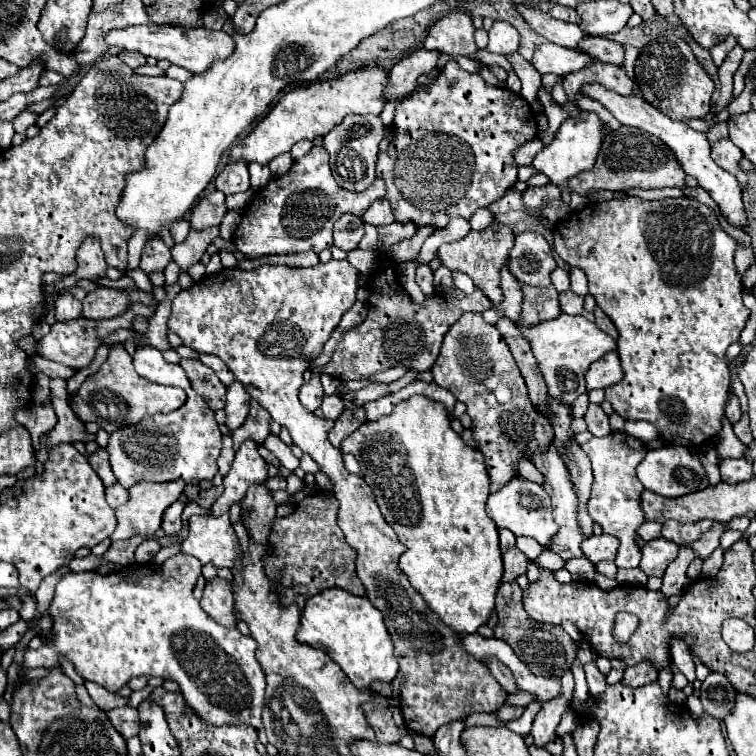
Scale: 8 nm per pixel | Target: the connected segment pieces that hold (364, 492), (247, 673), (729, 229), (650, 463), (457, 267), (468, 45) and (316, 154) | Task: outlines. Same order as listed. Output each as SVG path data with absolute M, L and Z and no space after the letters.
M334 259L328 263L318 263L316 267L308 267L308 269L296 269L286 265L262 265L252 271L244 271L238 267L222 269L214 275L204 275L190 289L182 289L178 293L178 297L172 303L172 315L168 327L182 339L184 345L192 347L194 351L220 357L234 373L236 381L244 385L250 397L256 399L264 409L268 409L268 413L278 425L288 429L292 443L300 447L302 453L310 455L318 463L320 471L326 473L328 479L332 481L334 497L340 503L338 525L346 537L346 543L354 547L358 553L356 559L358 579L362 581L366 589L366 597L372 601L372 605L384 613L384 623L394 643L394 657L400 665L398 673L402 675L400 709L404 715L404 725L412 733L434 737L434 733L442 725L454 719L460 719L470 713L498 711L498 707L502 707L506 699L506 691L496 683L496 679L492 677L486 665L482 665L468 651L464 651L464 647L460 645L460 635L456 631L450 631L450 627L442 625L438 615L430 611L422 595L418 595L418 591L410 585L408 577L400 571L398 559L406 547L398 541L392 527L382 519L376 499L370 487L364 483L364 479L344 469L340 449L336 449L328 441L328 431L334 427L334 421L312 415L306 407L302 407L298 399L298 387L304 381L302 379L304 371L308 369L310 361L314 361L320 355L330 333L338 327L340 317L356 301L358 275L360 273L348 261L334 261Z
M174 555L162 565L130 565L114 573L102 575L90 573L70 573L62 577L56 585L56 595L48 607L48 615L54 621L54 641L42 645L40 649L28 649L24 655L26 667L56 667L58 657L64 655L72 659L80 677L94 681L116 693L132 677L164 677L172 679L182 687L182 695L188 705L214 725L222 723L246 723L258 729L262 725L262 699L264 699L264 671L260 669L254 651L256 641L250 635L242 635L238 629L226 629L214 623L202 609L192 589L200 577L202 563L192 555Z
M620 127L618 131L610 131L604 137L604 143L602 143L600 155L596 159L596 165L590 171L584 171L584 173L576 175L576 179L570 181L570 191L580 193L580 195L588 195L590 191L598 191L598 189L622 191L622 189L628 189L628 187L640 187L640 189L678 187L678 189L684 191L686 197L696 197L701 203L713 208L718 216L720 226L728 235L735 240L741 240L745 247L751 245L750 236L730 225L726 218L720 215L720 210L715 201L704 189L697 187L694 191L686 185L686 171L682 169L682 165L678 163L678 159L670 151L670 147L666 147L658 137L654 137L646 131L638 131L634 127Z
M664 445L658 449L648 449L646 457L640 461L636 471L638 471L638 479L642 481L642 485L662 497L682 497L682 495L708 487L708 475L704 471L698 455L694 451L690 451L688 447Z
M508 225L498 227L498 231L494 231L492 227L484 229L484 231L470 231L468 237L454 241L450 245L442 245L436 253L436 257L442 259L442 265L448 267L450 271L462 271L466 275L472 277L472 281L476 283L476 287L480 291L484 291L484 295L492 301L492 305L496 307L502 301L502 289L500 289L500 269L502 263L508 261L508 253L512 249L514 243L514 231Z
M452 11L446 17L438 19L424 41L426 49L436 49L450 55L472 57L478 47L474 43L474 25L472 17L462 11Z
M312 147L308 155L294 161L292 169L272 179L250 203L244 213L238 229L232 235L232 243L246 257L262 257L262 255L280 255L280 253L296 253L296 251L314 251L320 253L333 245L333 225L344 213L354 213L362 217L366 209L386 195L386 185L382 179L376 179L364 193L346 191L336 185L328 155L324 147Z

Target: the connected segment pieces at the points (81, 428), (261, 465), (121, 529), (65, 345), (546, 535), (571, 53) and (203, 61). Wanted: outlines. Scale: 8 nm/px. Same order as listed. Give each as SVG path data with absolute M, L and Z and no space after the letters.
M50 379L50 391L54 395L52 407L56 411L58 423L56 423L56 427L52 431L48 431L46 447L50 449L52 445L64 443L64 441L68 441L68 443L96 441L96 435L87 432L84 423L70 409L70 405L66 401L66 397L68 397L66 381L64 379Z
M246 439L236 451L236 459L232 463L230 473L224 477L222 497L212 505L214 515L218 517L222 513L228 513L232 503L238 503L244 499L250 485L262 483L268 477L266 471L268 467L258 453L258 443L252 439Z
M182 479L168 483L138 481L130 487L130 501L116 509L118 527L112 541L130 539L134 535L154 535L162 523L162 513L182 495L186 483Z
M141 303L133 304L123 315L118 317L112 317L110 319L102 319L102 321L92 321L92 319L84 319L84 317L78 317L78 319L72 319L72 321L62 321L62 323L54 323L50 333L44 335L38 343L36 343L36 353L44 359L50 359L50 361L56 361L56 363L62 363L66 367L72 367L72 369L82 369L82 367L88 367L94 359L94 353L96 349L100 347L100 341L102 337L110 335L112 331L116 329L132 328L134 319L138 316L142 316L146 319L152 318L154 311L146 305Z
M514 477L510 483L506 483L500 491L492 493L486 503L486 513L488 517L498 525L508 531L512 531L516 537L532 537L536 539L542 547L546 547L548 539L558 531L558 525L552 519L552 507L550 507L550 497L542 489L542 485L532 483L524 477Z
M542 43L538 47L538 51L534 53L534 67L544 75L544 73L554 73L554 75L568 75L574 71L580 71L584 67L588 67L592 63L592 57L576 51L576 49L568 49L568 47L560 47L554 43Z
M136 25L136 27L124 27L114 29L106 33L106 45L108 47L120 47L128 51L138 51L144 57L154 59L166 59L172 65L184 67L190 73L202 73L206 71L214 61L222 61L234 51L234 41L224 31L212 31L212 29L190 29L190 27L174 27L174 25Z

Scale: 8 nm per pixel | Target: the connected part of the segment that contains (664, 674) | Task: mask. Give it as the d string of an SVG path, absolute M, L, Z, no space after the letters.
M670 666L667 668L664 667L664 669L662 669L662 671L659 672L657 679L664 695L668 694L671 688L672 680L673 680L673 671L671 671L671 667Z

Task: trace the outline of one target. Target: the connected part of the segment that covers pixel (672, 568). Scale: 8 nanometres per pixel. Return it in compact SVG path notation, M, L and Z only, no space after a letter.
M682 547L678 557L668 565L668 569L662 577L662 587L660 587L660 593L666 599L672 597L672 595L682 595L684 587L690 585L690 579L686 577L686 569L694 559L696 557L690 553L690 547Z

